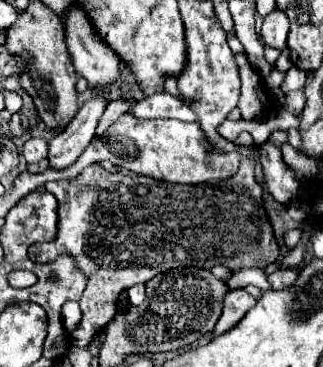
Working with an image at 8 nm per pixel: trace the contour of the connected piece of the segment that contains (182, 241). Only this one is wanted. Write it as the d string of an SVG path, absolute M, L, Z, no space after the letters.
M243 158L241 160L241 166L239 166L239 172L233 174L231 178L227 180L215 180L215 182L203 182L203 184L195 184L195 186L185 186L185 184L165 184L161 180L153 180L153 178L147 178L147 176L137 176L137 174L131 174L131 176L125 176L125 174L111 174L107 170L103 170L99 164L91 164L89 168L85 168L83 174L79 174L77 178L71 178L71 180L59 180L59 182L47 182L45 188L47 192L51 192L57 200L59 200L59 232L57 232L57 240L55 240L55 256L59 254L71 254L77 264L81 266L81 270L85 270L85 274L89 276L89 282L87 282L87 288L79 300L79 306L83 310L83 320L79 322L77 330L71 334L71 344L73 346L87 346L91 336L97 334L101 328L105 328L115 312L117 312L117 296L119 292L127 290L129 286L133 284L139 284L139 282L147 282L151 280L153 276L161 274L161 272L167 272L167 270L173 270L173 268L205 268L205 270L211 270L213 266L227 266L231 270L239 270L239 268L265 268L269 264L273 264L279 256L279 244L273 236L273 228L271 228L271 222L269 222L269 216L263 208L263 190L261 186L257 184L255 180L255 160L253 158Z

